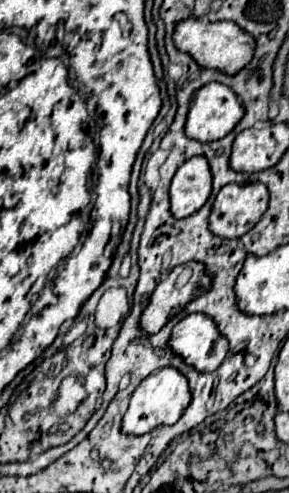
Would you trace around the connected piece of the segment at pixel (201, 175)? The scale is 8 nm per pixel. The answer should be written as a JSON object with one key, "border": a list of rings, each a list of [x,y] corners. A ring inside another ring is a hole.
{"border":[[[204,156],[186,160],[170,184],[170,212],[174,218],[188,218],[204,206],[212,192],[212,174]]]}

